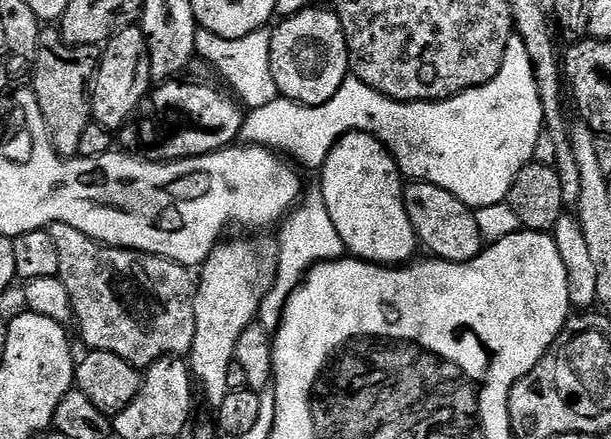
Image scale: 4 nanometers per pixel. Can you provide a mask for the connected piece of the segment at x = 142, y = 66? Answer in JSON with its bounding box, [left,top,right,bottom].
[89,25,151,133]

